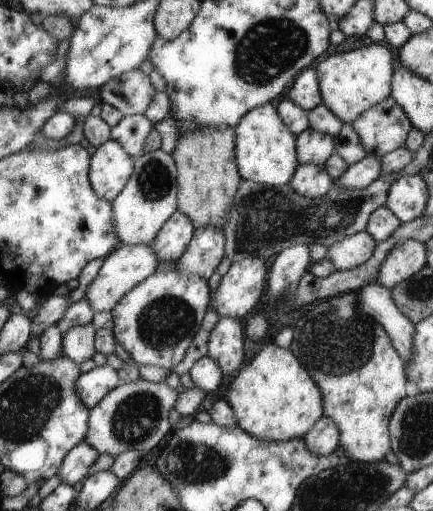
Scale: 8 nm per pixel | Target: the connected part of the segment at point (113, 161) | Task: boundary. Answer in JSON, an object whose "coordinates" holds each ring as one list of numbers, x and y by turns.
{"coordinates":[[117,140,104,142,91,156,89,182,93,192,111,202,125,188,133,172,135,159]]}

